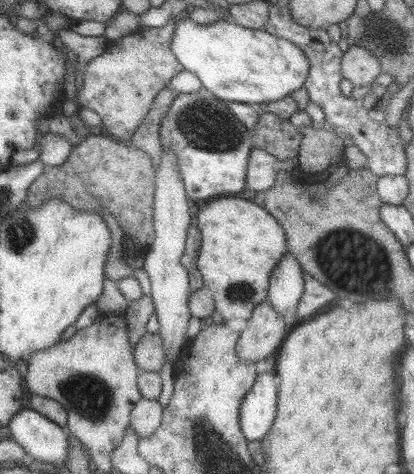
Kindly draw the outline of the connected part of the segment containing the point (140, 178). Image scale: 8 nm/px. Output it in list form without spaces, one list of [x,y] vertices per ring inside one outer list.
[[[91,133],[87,139],[77,142],[68,155],[65,163],[58,166],[46,166],[44,172],[28,187],[26,201],[30,209],[39,207],[50,199],[62,199],[77,211],[91,211],[101,215],[101,207],[107,209],[122,228],[124,235],[123,247],[126,239],[138,249],[138,251],[149,251],[156,235],[154,230],[154,199],[156,190],[156,170],[152,166],[151,156],[141,149],[137,149],[131,143],[124,143],[110,139],[109,136]]]

